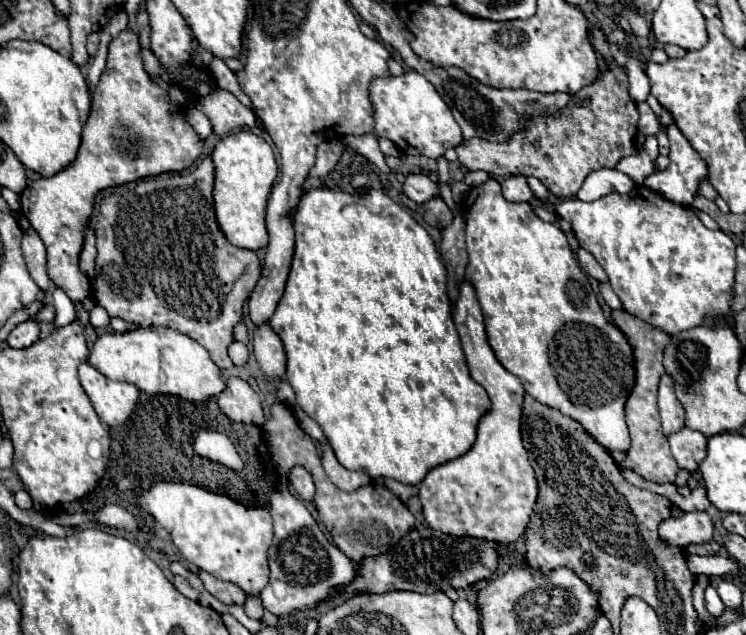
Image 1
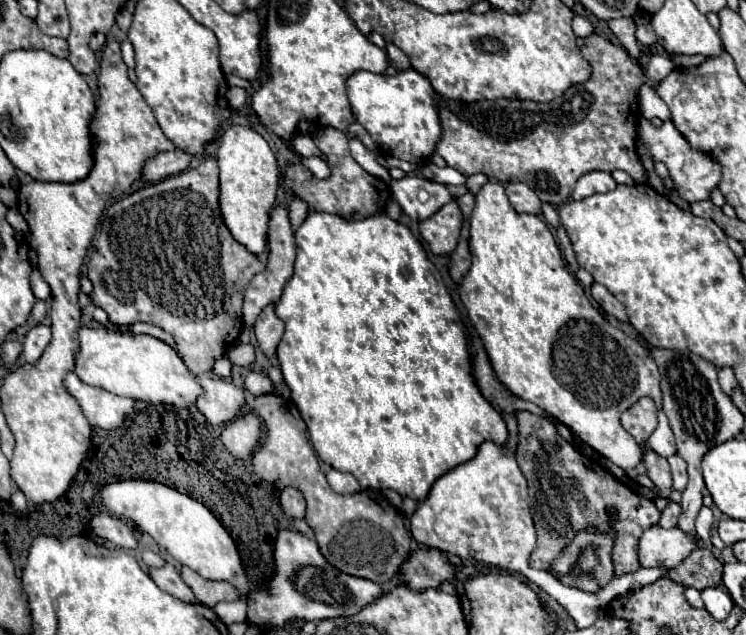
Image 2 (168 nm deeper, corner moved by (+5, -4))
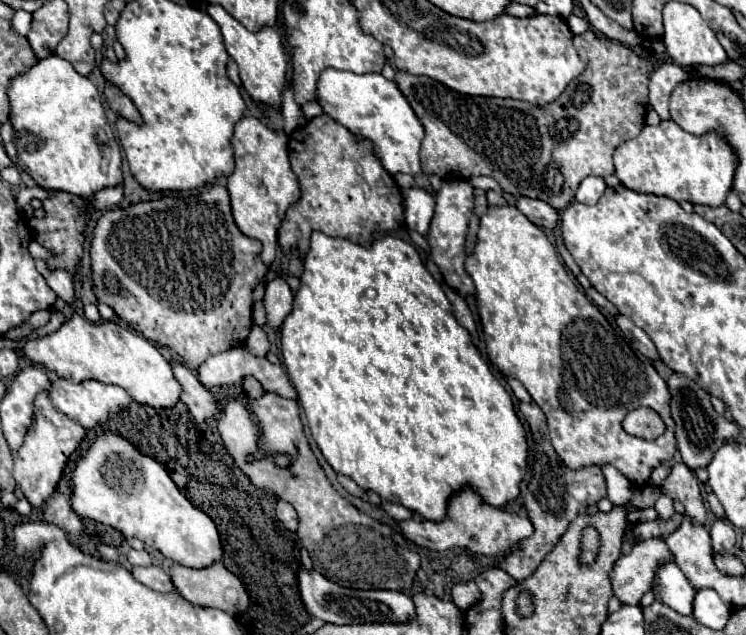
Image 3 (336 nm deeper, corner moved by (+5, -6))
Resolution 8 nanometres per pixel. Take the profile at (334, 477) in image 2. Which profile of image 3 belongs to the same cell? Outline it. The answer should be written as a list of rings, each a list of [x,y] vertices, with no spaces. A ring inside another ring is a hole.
[[[337,475],[337,481],[343,485],[343,489],[345,489],[347,493],[351,493],[351,495],[355,495],[355,497],[361,497],[361,495],[365,493],[353,479],[349,479],[349,477],[345,477],[345,475]]]

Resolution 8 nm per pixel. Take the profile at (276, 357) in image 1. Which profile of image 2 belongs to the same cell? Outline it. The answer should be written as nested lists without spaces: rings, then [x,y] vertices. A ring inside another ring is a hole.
[[[269,303],[255,321],[255,337],[269,359],[275,357],[275,349],[285,331],[285,323],[275,315],[275,305],[277,303]]]

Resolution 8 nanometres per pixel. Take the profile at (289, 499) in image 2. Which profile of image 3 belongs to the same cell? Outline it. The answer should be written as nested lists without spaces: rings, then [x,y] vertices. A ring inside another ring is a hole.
[[[277,501],[275,513],[277,513],[277,519],[279,519],[289,531],[297,531],[297,521],[299,521],[299,517],[297,517],[297,511],[295,511],[295,507],[293,507],[291,503],[287,503],[287,501]]]

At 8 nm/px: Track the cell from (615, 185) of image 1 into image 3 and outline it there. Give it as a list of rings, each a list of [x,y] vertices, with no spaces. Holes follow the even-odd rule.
[[[585,177],[575,193],[575,201],[579,203],[585,203],[585,205],[593,205],[599,201],[599,197],[603,195],[603,191],[607,189],[607,183],[603,177]]]

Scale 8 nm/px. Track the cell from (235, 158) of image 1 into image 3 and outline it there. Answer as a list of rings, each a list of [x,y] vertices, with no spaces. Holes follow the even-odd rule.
[[[243,117],[235,125],[231,145],[233,145],[233,153],[235,153],[233,155],[235,169],[227,177],[227,191],[231,197],[233,219],[243,235],[261,241],[261,245],[263,245],[261,259],[269,267],[275,259],[277,229],[281,225],[281,219],[283,219],[287,207],[295,199],[299,199],[297,177],[293,175],[293,171],[289,167],[287,135],[267,129],[259,119]]]

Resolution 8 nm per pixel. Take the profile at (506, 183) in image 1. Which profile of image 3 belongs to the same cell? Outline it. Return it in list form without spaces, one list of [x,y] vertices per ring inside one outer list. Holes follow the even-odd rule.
[[[519,197],[515,201],[515,207],[537,227],[547,227],[547,229],[555,229],[559,213],[549,207],[549,203],[541,201],[541,199],[529,199],[529,197]]]

